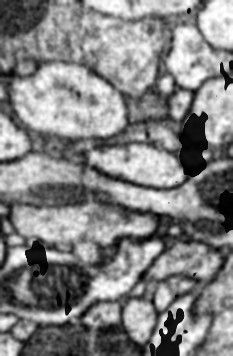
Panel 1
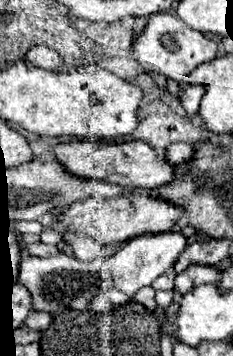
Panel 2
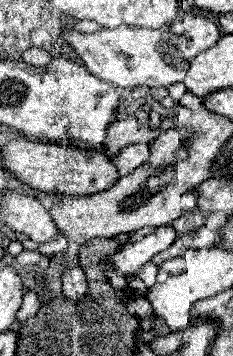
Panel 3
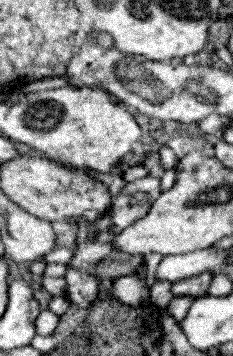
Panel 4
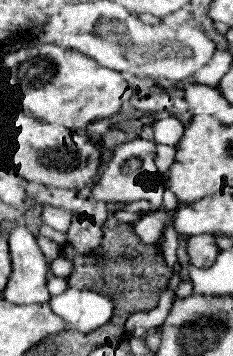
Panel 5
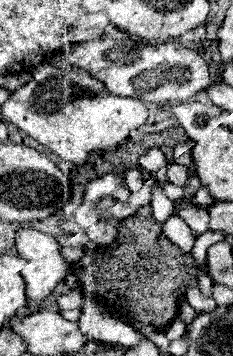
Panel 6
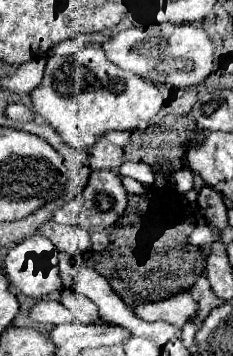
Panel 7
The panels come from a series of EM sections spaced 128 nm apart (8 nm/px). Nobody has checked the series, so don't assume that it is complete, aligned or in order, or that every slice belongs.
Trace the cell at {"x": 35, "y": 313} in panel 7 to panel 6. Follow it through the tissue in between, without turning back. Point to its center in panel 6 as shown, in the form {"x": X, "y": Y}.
{"x": 76, "y": 300}

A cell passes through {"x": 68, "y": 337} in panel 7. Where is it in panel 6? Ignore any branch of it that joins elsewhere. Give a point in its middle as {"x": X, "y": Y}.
{"x": 48, "y": 335}

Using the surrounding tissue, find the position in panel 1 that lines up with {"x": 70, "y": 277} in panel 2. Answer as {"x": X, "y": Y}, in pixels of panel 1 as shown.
{"x": 59, "y": 276}

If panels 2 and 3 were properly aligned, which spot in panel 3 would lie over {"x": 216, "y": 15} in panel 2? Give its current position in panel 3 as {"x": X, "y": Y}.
{"x": 215, "y": 0}

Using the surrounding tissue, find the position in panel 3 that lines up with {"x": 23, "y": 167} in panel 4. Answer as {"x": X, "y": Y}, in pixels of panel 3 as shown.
{"x": 4, "y": 146}

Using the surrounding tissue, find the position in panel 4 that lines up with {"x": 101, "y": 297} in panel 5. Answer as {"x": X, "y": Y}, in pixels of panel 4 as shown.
{"x": 101, "y": 338}

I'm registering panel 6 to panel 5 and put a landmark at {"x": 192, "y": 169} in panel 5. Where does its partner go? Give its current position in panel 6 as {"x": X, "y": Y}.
{"x": 200, "y": 181}

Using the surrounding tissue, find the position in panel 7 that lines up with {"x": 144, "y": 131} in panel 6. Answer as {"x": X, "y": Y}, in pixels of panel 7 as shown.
{"x": 156, "y": 123}

